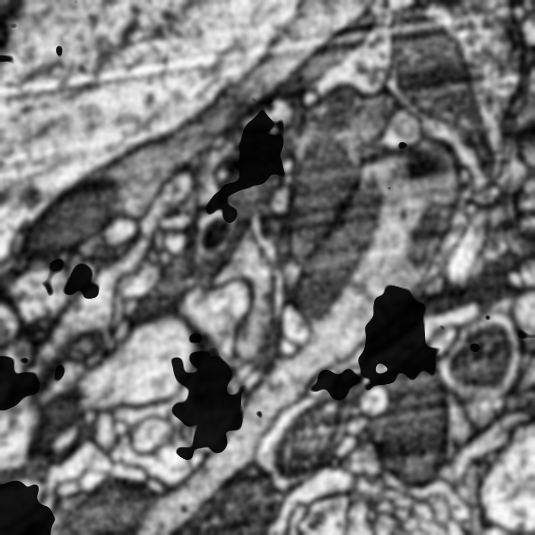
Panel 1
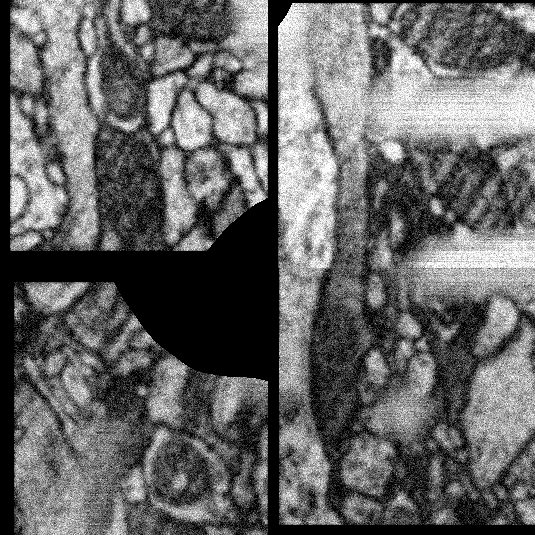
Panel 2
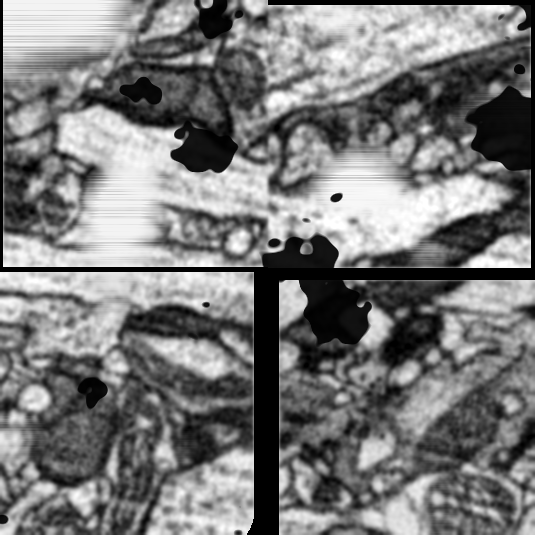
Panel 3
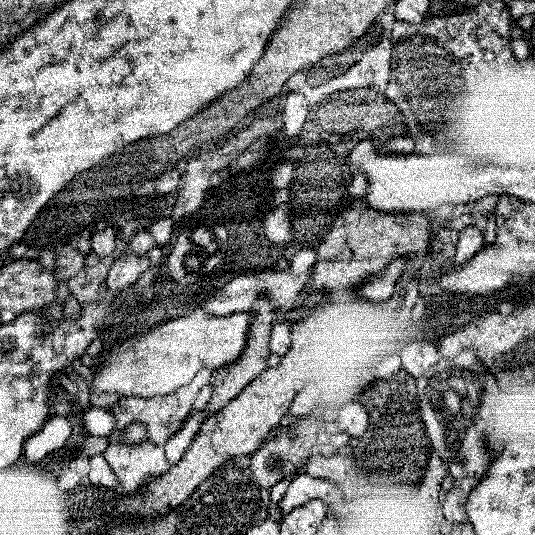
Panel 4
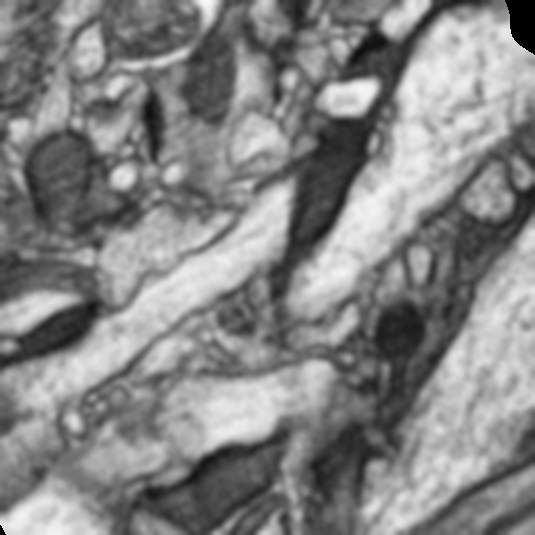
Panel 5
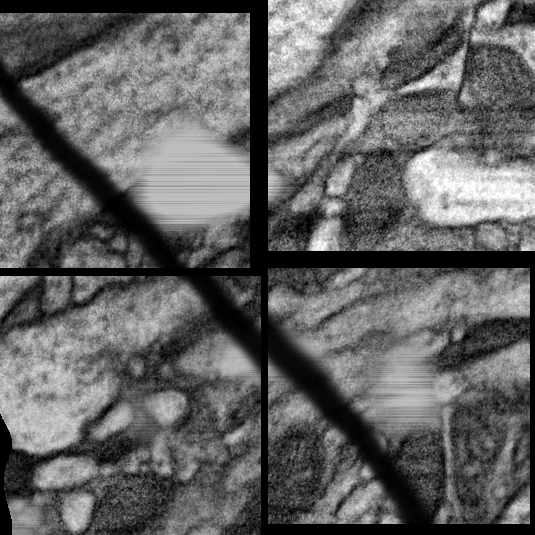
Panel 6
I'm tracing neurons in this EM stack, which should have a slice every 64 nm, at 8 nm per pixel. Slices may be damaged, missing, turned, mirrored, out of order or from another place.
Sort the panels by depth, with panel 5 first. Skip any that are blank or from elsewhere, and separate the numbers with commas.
5, 3, 6, 4, 2, 1

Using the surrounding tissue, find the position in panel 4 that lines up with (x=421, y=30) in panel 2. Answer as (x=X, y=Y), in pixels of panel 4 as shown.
(x=411, y=57)

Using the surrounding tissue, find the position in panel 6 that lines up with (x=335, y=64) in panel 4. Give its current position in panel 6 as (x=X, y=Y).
(x=407, y=70)

